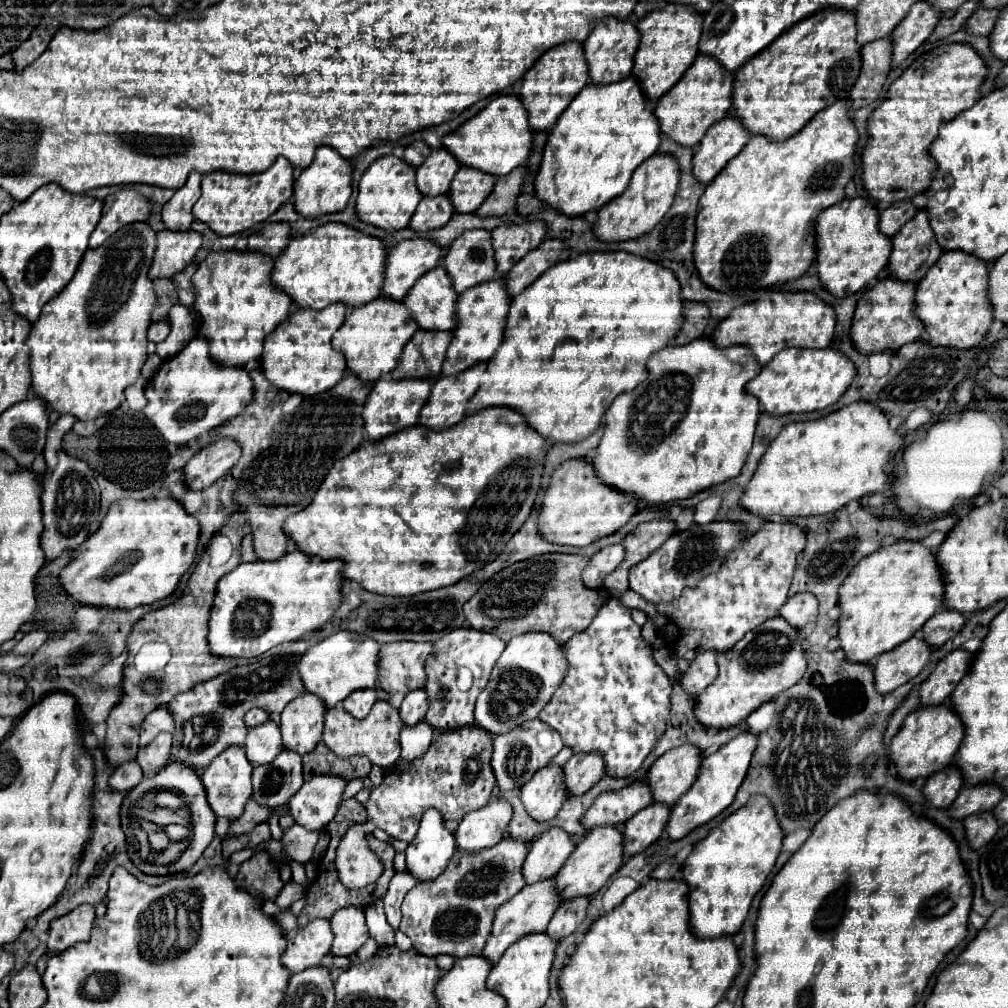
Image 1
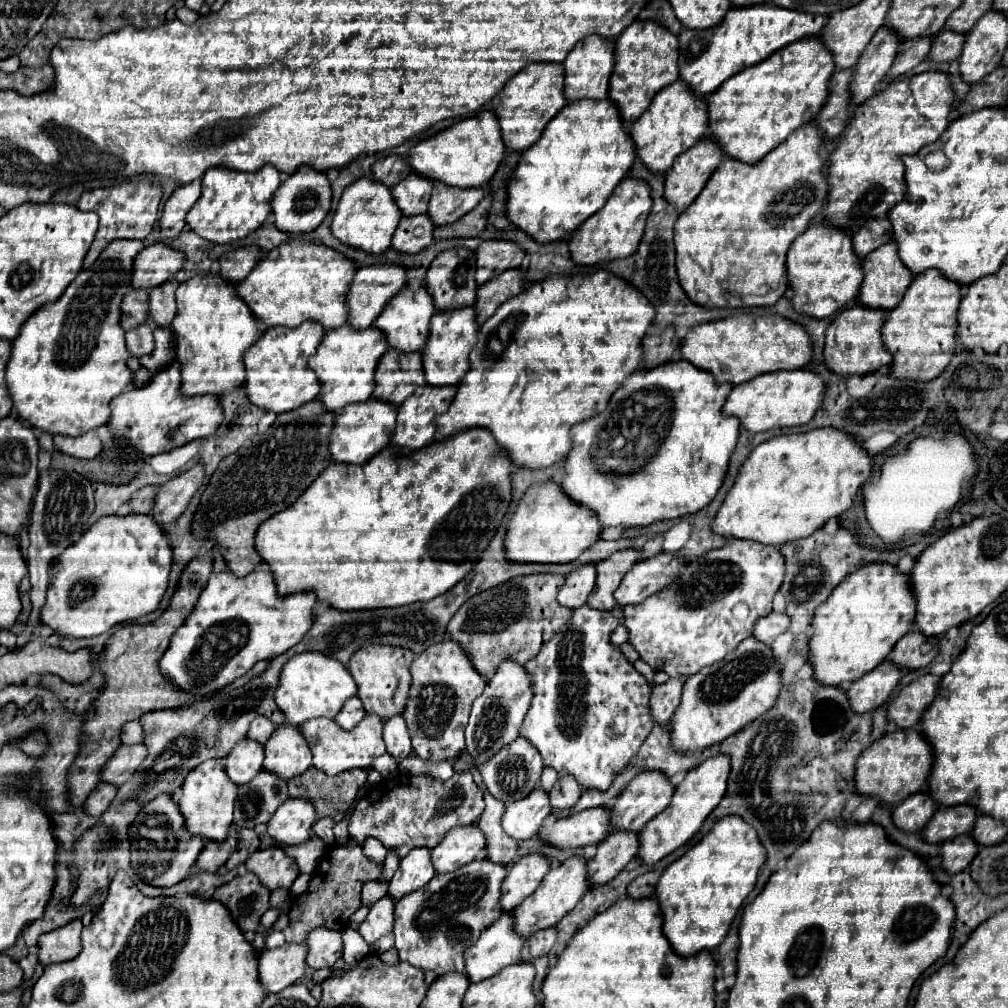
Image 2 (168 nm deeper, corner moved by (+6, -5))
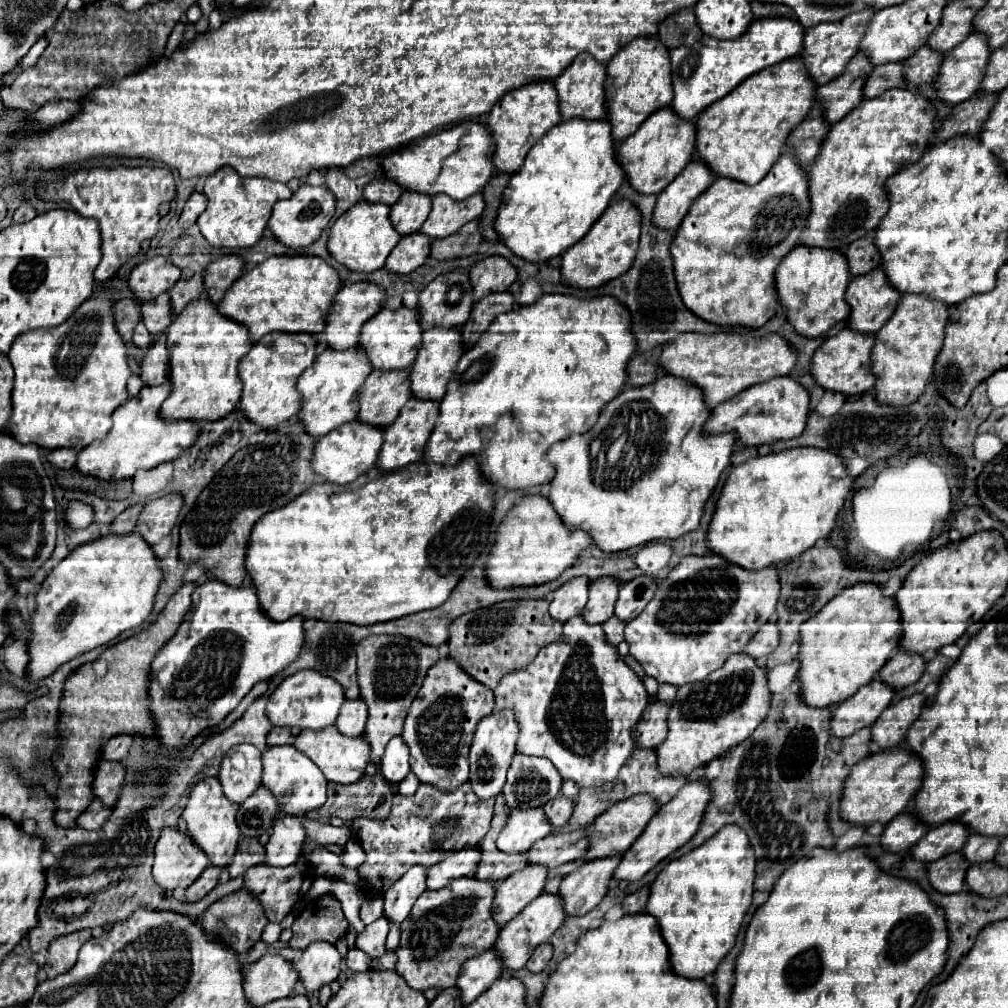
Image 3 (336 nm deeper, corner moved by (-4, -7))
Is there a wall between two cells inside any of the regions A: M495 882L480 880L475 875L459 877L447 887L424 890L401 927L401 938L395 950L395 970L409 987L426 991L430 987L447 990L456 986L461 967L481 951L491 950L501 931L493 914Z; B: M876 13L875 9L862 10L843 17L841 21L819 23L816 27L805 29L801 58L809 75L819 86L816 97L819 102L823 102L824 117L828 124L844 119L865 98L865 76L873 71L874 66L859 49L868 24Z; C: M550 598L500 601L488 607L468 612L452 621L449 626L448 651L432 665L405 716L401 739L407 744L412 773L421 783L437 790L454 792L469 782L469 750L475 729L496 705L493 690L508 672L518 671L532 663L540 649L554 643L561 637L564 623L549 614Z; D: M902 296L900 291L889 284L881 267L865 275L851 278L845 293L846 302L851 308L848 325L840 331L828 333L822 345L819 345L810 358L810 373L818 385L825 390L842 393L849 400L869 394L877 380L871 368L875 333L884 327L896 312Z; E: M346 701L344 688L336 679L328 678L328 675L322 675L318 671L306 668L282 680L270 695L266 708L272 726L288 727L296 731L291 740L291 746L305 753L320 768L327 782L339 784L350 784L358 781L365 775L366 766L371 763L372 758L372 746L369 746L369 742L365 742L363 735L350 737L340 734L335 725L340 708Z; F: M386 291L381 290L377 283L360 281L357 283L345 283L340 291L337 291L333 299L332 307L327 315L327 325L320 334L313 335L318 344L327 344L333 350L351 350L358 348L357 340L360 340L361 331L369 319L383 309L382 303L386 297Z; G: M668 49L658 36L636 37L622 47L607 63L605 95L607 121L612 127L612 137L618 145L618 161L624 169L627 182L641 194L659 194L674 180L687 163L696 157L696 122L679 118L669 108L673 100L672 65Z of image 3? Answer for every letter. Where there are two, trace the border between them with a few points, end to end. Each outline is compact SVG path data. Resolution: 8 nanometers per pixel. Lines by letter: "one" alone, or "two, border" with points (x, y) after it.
A: one
B: two, border (858, 51), (847, 63), (843, 71), (826, 84), (819, 86)
C: two, border (445, 654), (451, 656), (463, 670), (492, 690)
D: two, border (847, 325), (855, 330), (874, 333)
E: two, border (334, 724), (325, 726), (322, 729), (299, 729), (296, 731)
F: one
G: two, border (668, 107), (663, 106), (652, 112), (632, 134), (627, 136), (618, 145)

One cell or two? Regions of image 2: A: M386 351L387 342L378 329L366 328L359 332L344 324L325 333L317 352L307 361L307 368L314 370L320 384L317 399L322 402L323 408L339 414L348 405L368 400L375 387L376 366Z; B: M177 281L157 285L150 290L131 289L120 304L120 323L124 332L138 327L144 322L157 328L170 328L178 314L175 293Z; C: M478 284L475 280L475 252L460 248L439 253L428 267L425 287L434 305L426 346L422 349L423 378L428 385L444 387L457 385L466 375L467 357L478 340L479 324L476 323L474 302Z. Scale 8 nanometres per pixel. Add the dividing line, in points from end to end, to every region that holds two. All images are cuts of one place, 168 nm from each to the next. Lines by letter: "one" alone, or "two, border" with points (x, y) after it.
A: one
B: two, border (147, 290), (148, 306), (147, 321)
C: two, border (473, 306), (463, 306), (435, 312)

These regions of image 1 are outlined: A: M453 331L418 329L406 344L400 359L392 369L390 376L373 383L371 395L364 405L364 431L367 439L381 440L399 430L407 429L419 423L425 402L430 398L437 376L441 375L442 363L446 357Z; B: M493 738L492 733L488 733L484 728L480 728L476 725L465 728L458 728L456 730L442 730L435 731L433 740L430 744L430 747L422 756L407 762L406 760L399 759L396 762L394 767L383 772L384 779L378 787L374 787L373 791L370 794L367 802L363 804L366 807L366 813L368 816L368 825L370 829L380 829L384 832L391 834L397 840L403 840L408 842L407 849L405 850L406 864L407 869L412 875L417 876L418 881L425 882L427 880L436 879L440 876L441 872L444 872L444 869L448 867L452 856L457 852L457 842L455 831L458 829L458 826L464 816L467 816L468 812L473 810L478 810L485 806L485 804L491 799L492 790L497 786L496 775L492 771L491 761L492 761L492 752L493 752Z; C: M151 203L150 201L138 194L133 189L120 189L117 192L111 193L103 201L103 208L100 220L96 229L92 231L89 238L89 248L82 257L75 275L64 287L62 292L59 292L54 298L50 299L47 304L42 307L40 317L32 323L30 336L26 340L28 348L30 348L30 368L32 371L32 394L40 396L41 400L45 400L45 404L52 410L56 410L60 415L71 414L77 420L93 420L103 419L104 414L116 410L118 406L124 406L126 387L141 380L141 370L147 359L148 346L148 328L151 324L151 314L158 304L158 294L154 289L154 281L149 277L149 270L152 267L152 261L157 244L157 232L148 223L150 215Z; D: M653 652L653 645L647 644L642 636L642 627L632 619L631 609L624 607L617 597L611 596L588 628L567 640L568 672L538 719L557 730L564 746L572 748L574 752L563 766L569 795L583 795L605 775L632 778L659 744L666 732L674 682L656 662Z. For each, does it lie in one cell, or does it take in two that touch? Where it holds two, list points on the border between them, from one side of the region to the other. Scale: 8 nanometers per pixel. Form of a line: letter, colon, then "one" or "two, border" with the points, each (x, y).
A: two, border (390, 377), (419, 378), (428, 375), (436, 377)
B: two, border (454, 831), (445, 824), (441, 814), (430, 807), (421, 816), (418, 829), (409, 843)
C: two, border (147, 221), (125, 223), (100, 245), (89, 247)
D: two, border (574, 753), (597, 750), (603, 756), (606, 774)

